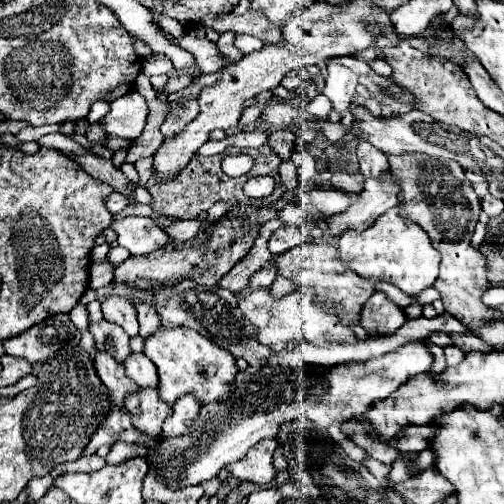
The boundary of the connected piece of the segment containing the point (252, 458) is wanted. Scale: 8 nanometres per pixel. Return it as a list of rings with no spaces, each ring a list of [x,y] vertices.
[[[262,439],[258,447],[252,447],[238,463],[232,463],[226,469],[240,481],[268,483],[276,477],[276,469],[272,465],[272,453],[276,447],[276,439]]]

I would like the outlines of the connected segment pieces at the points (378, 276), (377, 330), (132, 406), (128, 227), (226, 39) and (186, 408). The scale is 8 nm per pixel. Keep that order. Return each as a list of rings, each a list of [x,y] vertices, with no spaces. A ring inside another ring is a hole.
[[[398,207],[388,209],[374,221],[372,227],[364,229],[362,233],[346,231],[338,241],[338,253],[342,263],[346,263],[346,269],[358,273],[370,283],[388,281],[404,293],[416,297],[420,291],[434,285],[438,277],[440,253],[430,245],[426,231],[412,221],[400,217],[398,211]]]
[[[380,291],[372,293],[372,297],[364,303],[360,317],[368,335],[392,335],[406,323],[404,311],[390,303]]]
[[[142,389],[142,391],[136,391],[136,393],[128,395],[128,397],[126,397],[126,409],[128,409],[130,415],[132,415],[132,425],[134,425],[136,429],[148,433],[148,435],[154,437],[154,439],[160,439],[160,437],[162,437],[162,423],[164,423],[164,419],[166,419],[166,417],[170,415],[170,411],[172,411],[172,407],[166,405],[166,403],[158,397],[158,391],[154,391],[154,389]]]
[[[126,217],[126,219],[114,221],[112,227],[118,233],[118,245],[126,247],[132,255],[146,255],[146,253],[152,253],[156,249],[162,249],[162,247],[170,245],[170,237],[150,217]]]
[[[222,33],[218,39],[218,49],[230,63],[236,63],[242,59],[242,53],[234,47],[234,39],[236,39],[236,33]]]
[[[184,395],[182,399],[178,399],[178,403],[174,405],[172,415],[164,423],[164,437],[182,437],[182,435],[186,435],[190,431],[192,421],[194,421],[198,411],[200,411],[200,405],[194,399],[194,395]]]

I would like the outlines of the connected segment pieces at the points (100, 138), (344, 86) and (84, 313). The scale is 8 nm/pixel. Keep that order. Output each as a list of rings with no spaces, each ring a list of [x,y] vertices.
[[[93,123],[89,126],[86,137],[91,143],[98,143],[101,146],[105,146],[106,134],[103,131],[101,123]]]
[[[336,57],[328,59],[328,79],[324,95],[332,101],[332,107],[338,113],[344,113],[352,105],[352,95],[356,93],[356,85],[358,85],[358,75],[354,71],[340,65]]]
[[[81,303],[72,309],[72,311],[69,313],[69,316],[79,331],[82,332],[89,329],[89,314],[86,307]]]

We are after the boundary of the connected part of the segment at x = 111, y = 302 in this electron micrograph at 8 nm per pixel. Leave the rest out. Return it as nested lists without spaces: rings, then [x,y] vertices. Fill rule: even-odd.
[[[106,297],[106,301],[102,303],[102,311],[104,311],[104,319],[118,323],[130,337],[138,335],[138,313],[134,311],[134,305],[122,297]]]

